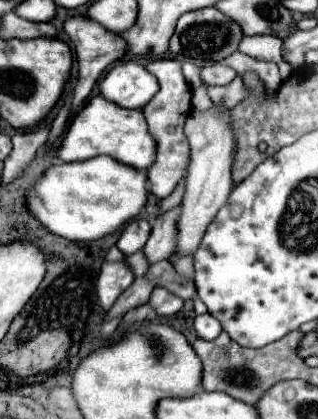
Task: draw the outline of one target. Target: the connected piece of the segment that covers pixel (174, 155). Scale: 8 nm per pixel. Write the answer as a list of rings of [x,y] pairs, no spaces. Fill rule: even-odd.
[[[156,60],[156,62],[146,64],[146,70],[150,74],[154,74],[160,84],[160,90],[156,92],[156,96],[142,108],[142,114],[148,124],[148,132],[156,142],[156,162],[148,170],[148,180],[152,184],[152,194],[158,198],[166,198],[176,188],[180,178],[184,176],[186,164],[188,164],[190,148],[188,148],[188,140],[182,132],[182,126],[184,126],[186,116],[192,110],[192,106],[190,106],[192,90],[184,80],[182,64],[176,60]]]

